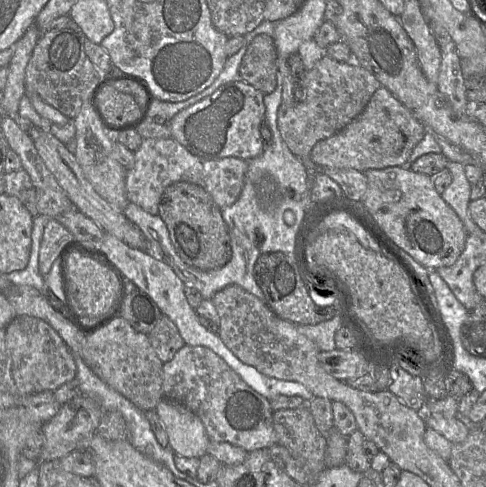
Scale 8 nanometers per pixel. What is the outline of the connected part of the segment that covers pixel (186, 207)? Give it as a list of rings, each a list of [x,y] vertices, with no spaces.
[[[186,181],[174,182],[163,192],[158,207],[171,243],[186,264],[209,271],[229,262],[232,255],[229,230],[222,218],[221,208],[205,189]]]

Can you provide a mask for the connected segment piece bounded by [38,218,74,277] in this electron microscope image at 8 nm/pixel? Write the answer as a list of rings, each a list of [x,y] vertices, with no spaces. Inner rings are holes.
[[[56,218],[49,219],[43,232],[39,251],[39,273],[43,277],[49,273],[62,247],[73,239],[70,231]]]

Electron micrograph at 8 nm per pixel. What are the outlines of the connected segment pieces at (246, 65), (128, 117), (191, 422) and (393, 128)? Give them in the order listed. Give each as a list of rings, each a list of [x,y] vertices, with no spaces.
[[[267,34],[257,35],[249,44],[240,67],[240,80],[250,84],[264,95],[276,89],[278,53],[274,39]]]
[[[106,85],[96,94],[95,105],[100,115],[113,125],[123,125],[138,118],[140,106],[134,98]]]
[[[163,398],[155,411],[176,455],[200,459],[207,454],[210,439],[200,418],[184,405]]]
[[[380,86],[363,112],[335,135],[317,142],[310,158],[318,168],[373,169],[403,166],[427,128],[387,88]]]

